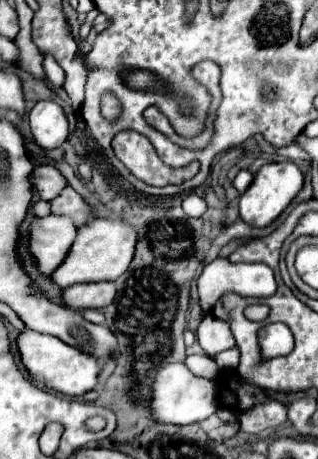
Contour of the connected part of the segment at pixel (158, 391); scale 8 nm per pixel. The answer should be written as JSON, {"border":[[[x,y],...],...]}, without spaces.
{"border":[[[169,364],[169,386],[153,388],[151,410],[155,410],[155,418],[159,418],[159,422],[187,426],[209,418],[211,414],[217,412],[217,408],[219,408],[219,402],[217,402],[215,382],[193,376],[185,364]]]}

